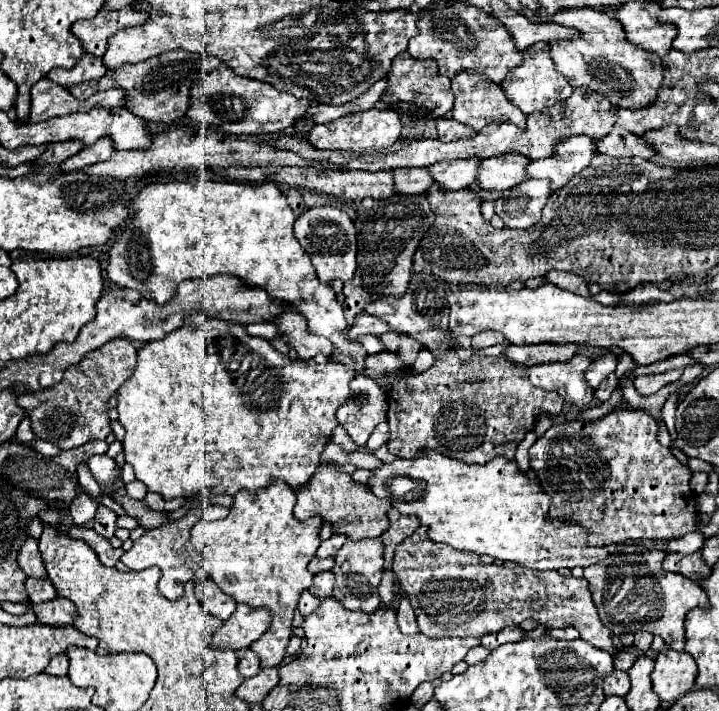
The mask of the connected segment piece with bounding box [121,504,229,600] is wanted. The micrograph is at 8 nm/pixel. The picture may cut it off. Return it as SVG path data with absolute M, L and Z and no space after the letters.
M197 506L197 508L191 508L183 518L179 520L173 520L161 528L155 528L155 530L147 530L139 540L133 542L133 548L129 552L125 552L121 556L121 562L129 568L129 570L145 570L145 568L151 568L151 566L159 566L163 576L161 576L161 582L159 582L159 592L169 598L169 600L175 600L179 594L175 594L175 586L173 584L183 584L183 582L189 582L195 578L197 570L201 568L201 556L195 552L195 546L191 546L191 540L189 540L189 530L193 526L193 522L197 522L199 518L205 518L205 520L221 520L225 518L225 514L229 512L229 508L223 508L223 506Z

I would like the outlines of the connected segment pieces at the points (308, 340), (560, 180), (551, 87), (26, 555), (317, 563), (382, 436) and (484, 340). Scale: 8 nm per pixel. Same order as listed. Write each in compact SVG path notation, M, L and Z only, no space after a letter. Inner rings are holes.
M293 310L279 314L279 318L277 318L277 328L279 328L281 336L287 338L287 344L297 350L297 354L299 354L301 360L313 358L313 356L319 354L319 352L325 354L325 356L329 356L331 350L333 350L331 342L329 342L327 338L313 336L313 334L307 330L305 318L301 318L301 314L295 314Z
M573 136L557 142L553 156L545 160L531 160L527 166L529 178L547 178L551 190L565 186L577 172L589 166L591 158L597 154L595 142L587 136Z
M537 42L537 44L529 46L529 50L523 52L523 64L513 68L505 76L505 82L501 82L501 88L505 90L505 96L513 102L513 106L517 106L525 116L531 114L531 112L537 112L537 110L539 112L547 110L555 102L561 102L561 100L569 98L571 92L573 92L567 78L557 74L555 64L549 56L549 46L545 42Z
M27 538L27 542L25 542L25 544L21 546L21 550L19 550L17 562L19 562L21 570L23 570L27 576L47 578L45 566L43 566L41 554L39 554L39 550L37 550L37 540L35 540L35 538Z
M313 558L311 562L309 562L309 570L313 572L313 574L319 574L319 572L325 572L325 570L331 570L333 568L333 558Z
M381 422L381 426L377 426L377 430L373 430L373 434L369 436L369 442L367 442L367 448L373 452L375 448L387 444L387 438L389 438L389 428L387 428L387 422Z
M483 332L483 334L477 334L477 336L473 336L473 340L471 340L471 346L473 346L475 350L479 350L479 348L487 348L487 346L503 344L503 342L505 342L505 338L503 338L501 334L497 334L497 332Z

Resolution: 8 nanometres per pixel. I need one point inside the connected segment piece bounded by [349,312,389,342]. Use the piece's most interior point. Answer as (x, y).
(365, 324)

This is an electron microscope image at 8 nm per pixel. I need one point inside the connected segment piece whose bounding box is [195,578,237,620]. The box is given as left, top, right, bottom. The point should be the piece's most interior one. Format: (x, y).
(216, 602)

